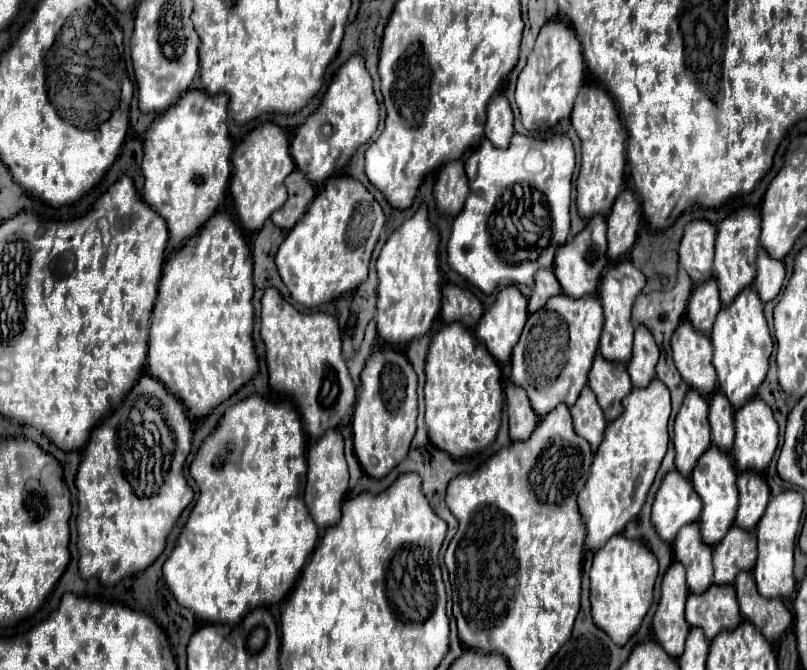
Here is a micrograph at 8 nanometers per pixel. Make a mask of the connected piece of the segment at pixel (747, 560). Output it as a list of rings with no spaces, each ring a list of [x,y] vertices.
[[[733,525],[725,539],[713,547],[713,583],[733,585],[739,571],[753,571],[757,559],[757,539],[751,531]]]

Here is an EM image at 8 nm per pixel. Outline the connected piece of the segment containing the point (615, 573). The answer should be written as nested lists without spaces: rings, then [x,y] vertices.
[[[615,535],[603,549],[593,557],[591,565],[591,617],[599,629],[603,629],[615,645],[625,645],[637,631],[653,603],[653,589],[657,581],[657,559],[655,555],[635,539]]]

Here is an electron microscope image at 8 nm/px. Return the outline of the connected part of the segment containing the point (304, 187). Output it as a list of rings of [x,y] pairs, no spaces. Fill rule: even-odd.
[[[293,171],[287,177],[285,185],[289,191],[289,199],[279,211],[271,215],[271,221],[281,229],[291,229],[291,225],[295,225],[295,221],[299,221],[299,217],[303,217],[303,213],[307,211],[307,205],[315,197],[315,189],[301,171]]]

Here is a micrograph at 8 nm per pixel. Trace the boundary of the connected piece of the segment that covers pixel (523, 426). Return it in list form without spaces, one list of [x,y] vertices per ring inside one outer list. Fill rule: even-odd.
[[[513,383],[505,385],[507,395],[507,413],[509,413],[509,435],[511,441],[527,441],[539,423],[537,415],[533,413],[525,391]]]

